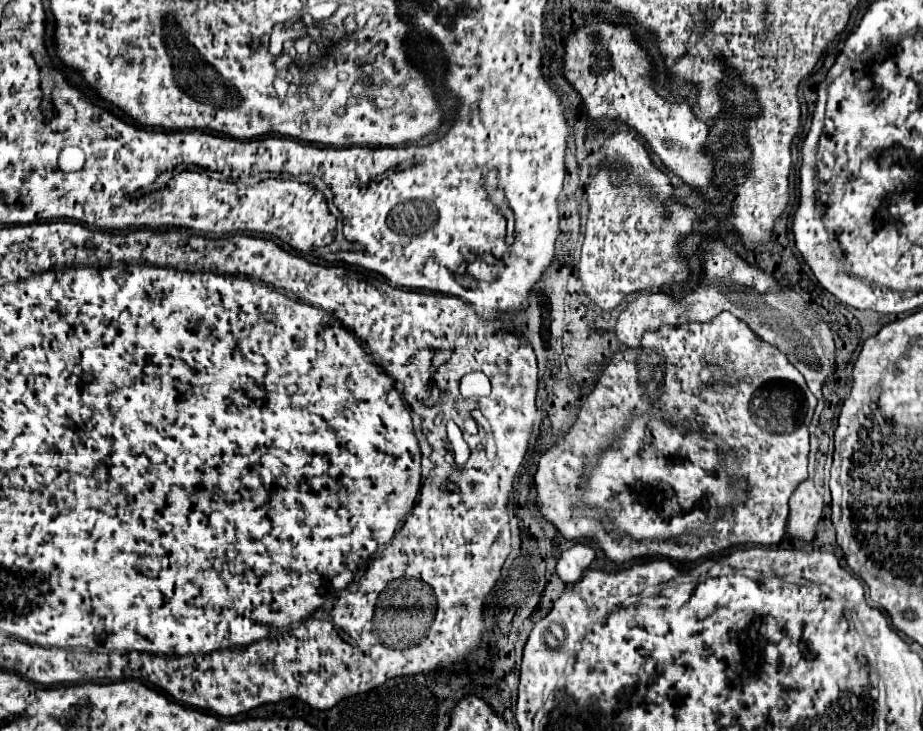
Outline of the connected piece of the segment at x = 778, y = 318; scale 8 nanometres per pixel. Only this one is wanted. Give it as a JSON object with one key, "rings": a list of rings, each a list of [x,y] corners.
{"rings":[[[707,240],[703,268],[705,276],[699,288],[679,300],[665,294],[641,294],[637,300],[633,300],[617,320],[617,338],[629,348],[639,348],[641,336],[645,332],[659,330],[663,324],[707,324],[721,312],[731,312],[747,322],[747,326],[751,326],[751,330],[763,342],[767,340],[783,350],[783,354],[791,358],[791,364],[803,374],[809,390],[817,390],[817,394],[821,394],[819,390],[823,380],[835,370],[835,342],[829,326],[819,318],[819,314],[813,312],[797,292],[779,286],[773,276],[767,276],[761,270],[749,266],[719,240]]]}

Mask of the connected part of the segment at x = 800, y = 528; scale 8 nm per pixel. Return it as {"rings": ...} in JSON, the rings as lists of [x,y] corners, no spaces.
{"rings":[[[795,490],[789,500],[791,512],[787,520],[787,532],[791,538],[811,542],[815,526],[823,512],[823,498],[817,490]]]}

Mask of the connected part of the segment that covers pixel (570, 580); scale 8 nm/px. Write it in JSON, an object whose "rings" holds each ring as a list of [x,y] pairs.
{"rings":[[[575,542],[571,548],[563,550],[563,554],[557,560],[557,576],[565,584],[575,584],[583,572],[589,568],[589,564],[595,558],[595,550],[585,542]]]}

